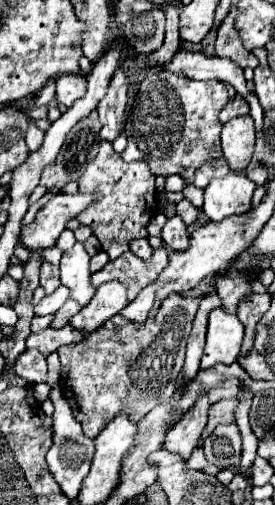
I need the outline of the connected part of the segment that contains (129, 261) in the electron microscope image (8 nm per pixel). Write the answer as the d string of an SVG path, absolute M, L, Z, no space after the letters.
M156 248L148 260L124 252L120 258L110 260L102 270L92 274L92 288L98 288L104 282L118 280L128 288L128 298L136 298L142 288L158 278L158 274L168 266L166 248Z

